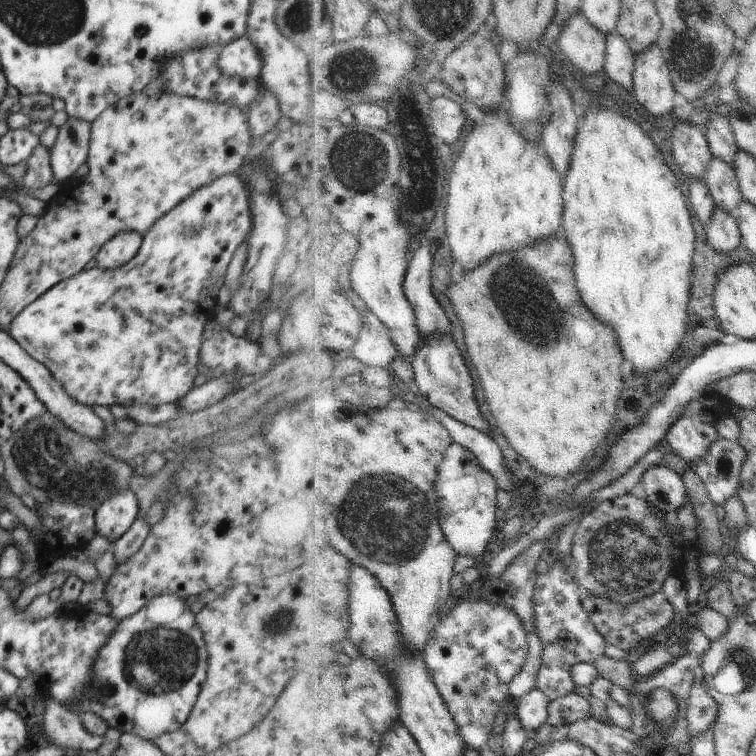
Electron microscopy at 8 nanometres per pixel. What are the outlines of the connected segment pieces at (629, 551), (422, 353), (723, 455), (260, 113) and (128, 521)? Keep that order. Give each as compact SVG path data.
M627 494L606 500L582 520L574 542L574 557L578 561L575 576L588 594L610 598L616 604L636 604L664 588L668 576L678 566L672 560L674 542L686 542L672 513L668 524L664 514L653 510L647 499Z
M436 336L432 340L424 341L412 363L423 402L448 412L458 421L478 428L484 433L492 434L492 424L484 418L484 414L480 412L480 406L478 406L476 382L462 356L462 350L458 348L453 336Z
M722 439L710 446L710 452L698 465L697 472L716 505L724 507L740 492L746 462L748 450L740 442Z
M267 89L248 107L248 128L255 140L272 131L276 126L284 126L276 96Z
M126 488L118 494L110 494L95 511L95 526L98 534L114 543L121 538L138 518L136 494Z

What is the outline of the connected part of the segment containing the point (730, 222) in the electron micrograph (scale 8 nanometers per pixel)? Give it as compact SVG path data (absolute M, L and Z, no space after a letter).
M716 208L714 220L710 222L708 234L710 246L716 248L720 254L734 252L742 242L743 233L739 218L735 214L730 214L724 208Z

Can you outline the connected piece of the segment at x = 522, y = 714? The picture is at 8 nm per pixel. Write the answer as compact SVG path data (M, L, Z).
M536 686L532 692L518 700L519 718L528 730L542 729L550 719L551 699L542 688Z

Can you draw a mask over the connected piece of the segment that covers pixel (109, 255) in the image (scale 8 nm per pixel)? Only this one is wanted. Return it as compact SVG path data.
M122 232L106 242L96 256L100 270L116 270L128 264L138 253L143 238L138 232Z

